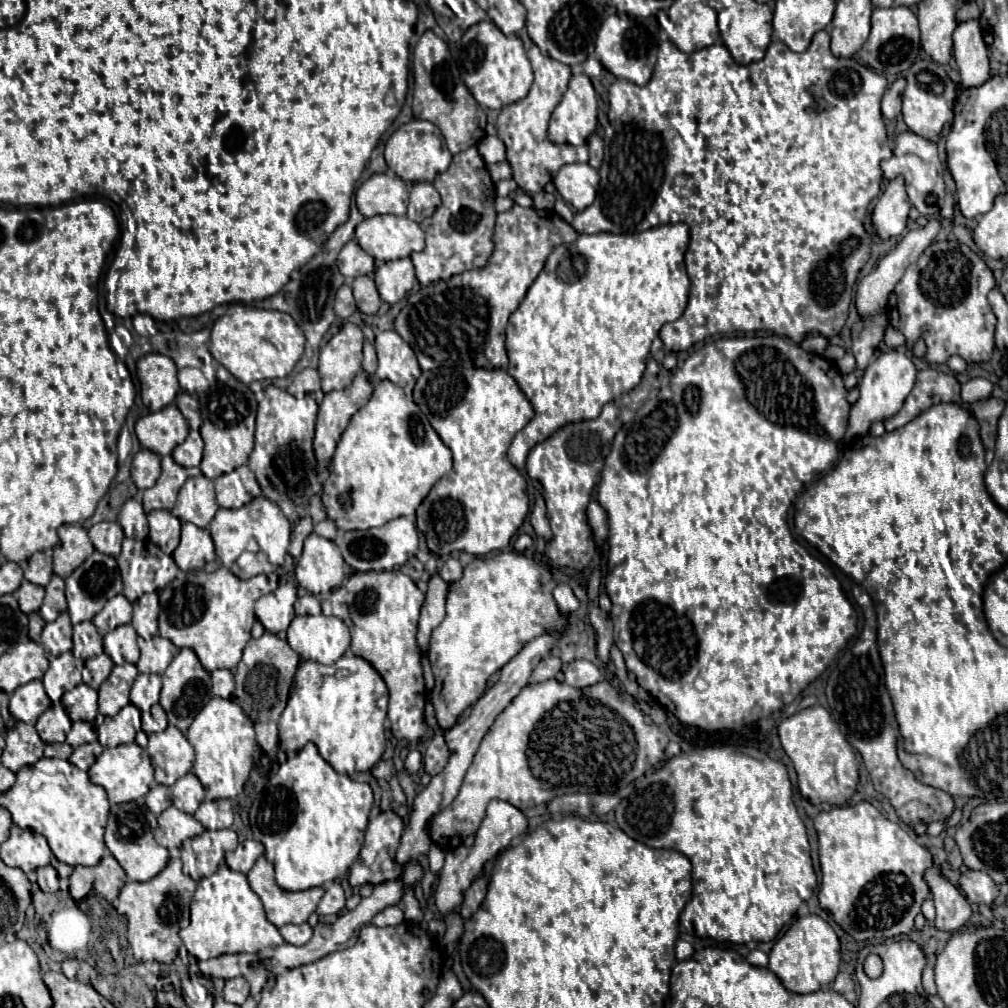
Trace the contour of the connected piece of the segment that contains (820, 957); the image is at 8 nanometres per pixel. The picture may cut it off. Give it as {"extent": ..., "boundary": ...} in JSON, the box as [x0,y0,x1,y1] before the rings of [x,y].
{"extent":[769,915,841,993],"boundary":[[[819,915],[797,917],[795,923],[785,931],[781,939],[773,945],[769,953],[769,969],[777,973],[785,989],[793,993],[815,993],[819,989],[827,989],[839,971],[841,963],[841,947],[835,931],[827,921]]]}

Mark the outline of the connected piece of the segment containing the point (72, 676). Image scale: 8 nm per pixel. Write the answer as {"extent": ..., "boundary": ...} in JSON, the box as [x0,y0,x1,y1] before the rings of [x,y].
{"extent":[43,651,85,703],"boundary":[[[72,651],[53,657],[51,665],[43,677],[43,685],[53,703],[59,703],[61,695],[82,682],[82,669],[85,661],[75,658]]]}

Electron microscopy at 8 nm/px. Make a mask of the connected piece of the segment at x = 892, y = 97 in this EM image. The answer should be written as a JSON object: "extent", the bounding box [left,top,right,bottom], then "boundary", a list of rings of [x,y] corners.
{"extent":[881,79,905,119],"boundary":[[[897,79],[883,95],[883,101],[881,101],[881,113],[883,113],[883,119],[895,119],[899,113],[901,113],[901,93],[905,89],[905,79]]]}

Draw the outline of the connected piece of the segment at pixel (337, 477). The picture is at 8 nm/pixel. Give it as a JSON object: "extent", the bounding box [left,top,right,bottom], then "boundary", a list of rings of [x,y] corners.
{"extent":[321,381,452,531],"boundary":[[[379,381],[369,403],[351,417],[347,429],[337,443],[331,473],[325,481],[321,499],[329,519],[335,521],[339,531],[367,531],[371,527],[381,527],[397,517],[415,517],[415,509],[427,497],[429,489],[452,469],[452,453],[441,441],[441,437],[437,437],[425,413],[405,397],[399,385],[393,385],[391,381]]]}

